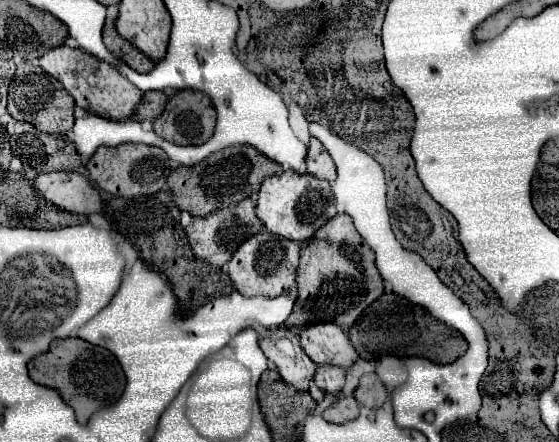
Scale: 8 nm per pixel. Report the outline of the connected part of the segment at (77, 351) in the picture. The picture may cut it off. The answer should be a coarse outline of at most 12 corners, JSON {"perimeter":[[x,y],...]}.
{"perimeter":[[72,337],[30,361],[86,425],[114,405],[124,375],[114,355]]}

